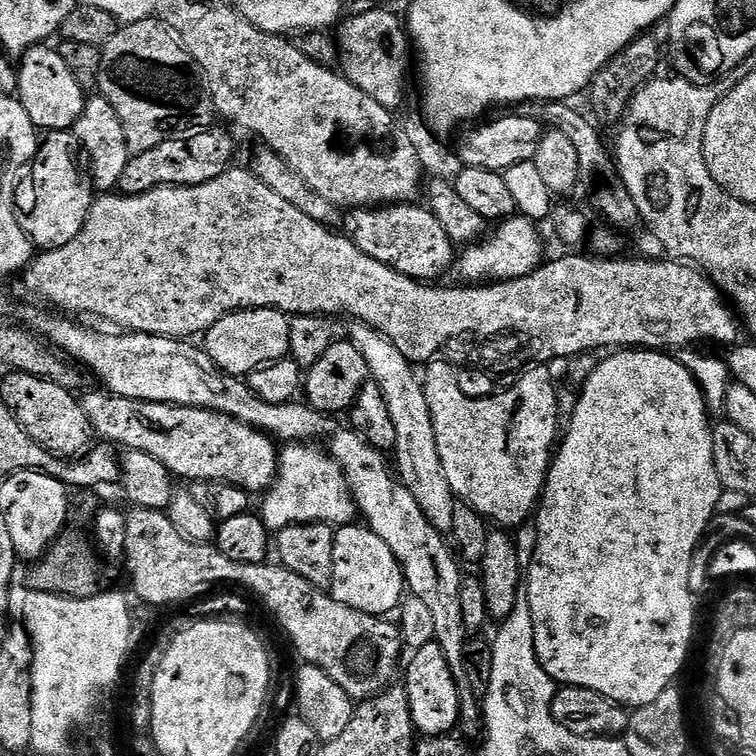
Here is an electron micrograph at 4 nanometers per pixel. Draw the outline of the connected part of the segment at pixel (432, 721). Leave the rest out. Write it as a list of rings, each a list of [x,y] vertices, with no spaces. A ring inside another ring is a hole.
[[[433,642],[415,649],[411,653],[412,661],[407,661],[408,684],[408,705],[412,715],[412,726],[417,733],[425,737],[442,736],[453,731],[457,727],[460,718],[460,702],[462,693],[458,685],[458,677],[452,673],[444,651],[439,644]]]

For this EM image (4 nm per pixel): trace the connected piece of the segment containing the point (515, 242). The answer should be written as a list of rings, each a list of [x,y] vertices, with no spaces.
[[[519,214],[495,225],[492,233],[469,243],[465,252],[459,253],[454,264],[454,272],[461,276],[461,281],[472,286],[479,286],[485,282],[499,282],[513,280],[531,274],[540,267],[544,255],[541,244],[541,233],[536,233],[537,225],[526,216]]]

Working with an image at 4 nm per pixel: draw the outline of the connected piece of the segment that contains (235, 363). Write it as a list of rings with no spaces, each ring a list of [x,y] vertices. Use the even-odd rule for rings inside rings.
[[[242,308],[226,314],[202,336],[204,352],[227,376],[247,378],[252,372],[285,359],[291,350],[291,319],[276,308]]]

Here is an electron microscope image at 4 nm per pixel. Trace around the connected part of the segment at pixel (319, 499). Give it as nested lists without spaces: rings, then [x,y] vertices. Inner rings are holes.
[[[288,442],[278,456],[278,471],[271,488],[263,493],[264,505],[258,515],[269,530],[289,528],[292,524],[329,523],[328,504],[340,504],[350,496],[340,464],[327,451],[319,452],[304,442]]]

